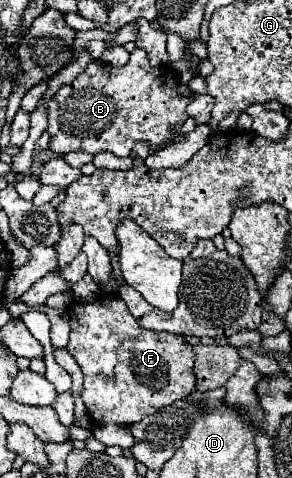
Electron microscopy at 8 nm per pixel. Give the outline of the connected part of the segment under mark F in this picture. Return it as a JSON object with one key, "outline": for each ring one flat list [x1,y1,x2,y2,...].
{"outline":[[110,293,98,295,94,301,72,301,68,305,70,317,70,341,66,351,74,357,84,373,84,389,82,399,94,423,118,423,118,425,132,425,142,421,146,415,156,413,158,409,172,405,178,399,184,399,194,389,194,351,192,345,176,333,166,331,150,331,138,325,138,321,128,311,126,303]]}

